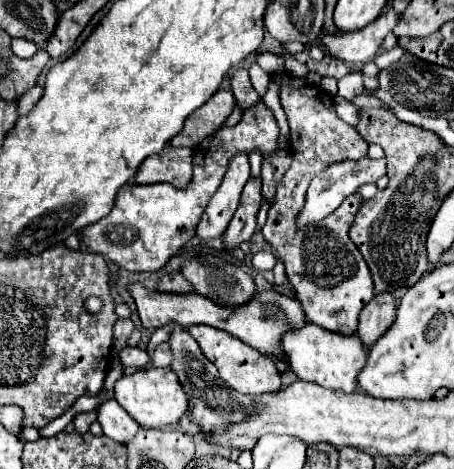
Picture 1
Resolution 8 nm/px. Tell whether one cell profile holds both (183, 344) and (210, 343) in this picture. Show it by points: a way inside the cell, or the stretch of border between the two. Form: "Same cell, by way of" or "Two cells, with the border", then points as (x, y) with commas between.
Two cells, with the border (185, 327), (185, 330), (197, 341), (205, 358), (216, 366), (219, 376), (226, 382), (226, 385), (229, 385), (233, 390), (241, 394), (254, 397)

